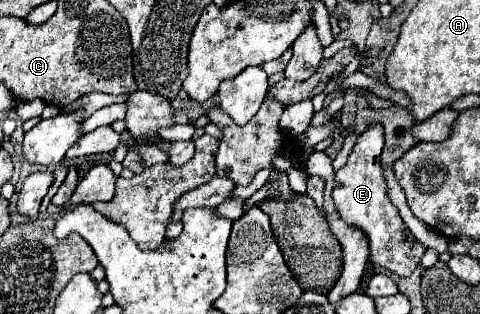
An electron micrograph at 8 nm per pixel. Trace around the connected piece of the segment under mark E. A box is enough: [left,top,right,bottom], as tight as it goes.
[332,122,426,276]

